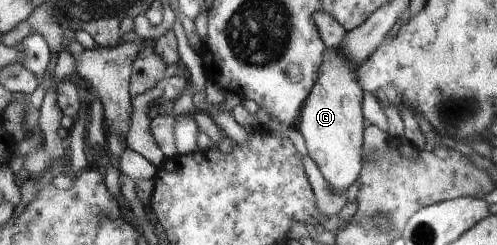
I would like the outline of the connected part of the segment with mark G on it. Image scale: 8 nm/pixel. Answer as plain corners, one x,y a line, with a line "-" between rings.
329,50
329,60
324,63
295,126
306,142
308,156
316,162
330,188
334,192
344,192
358,180
362,168
362,90
358,86
358,76
354,78
352,74
350,60
340,50

